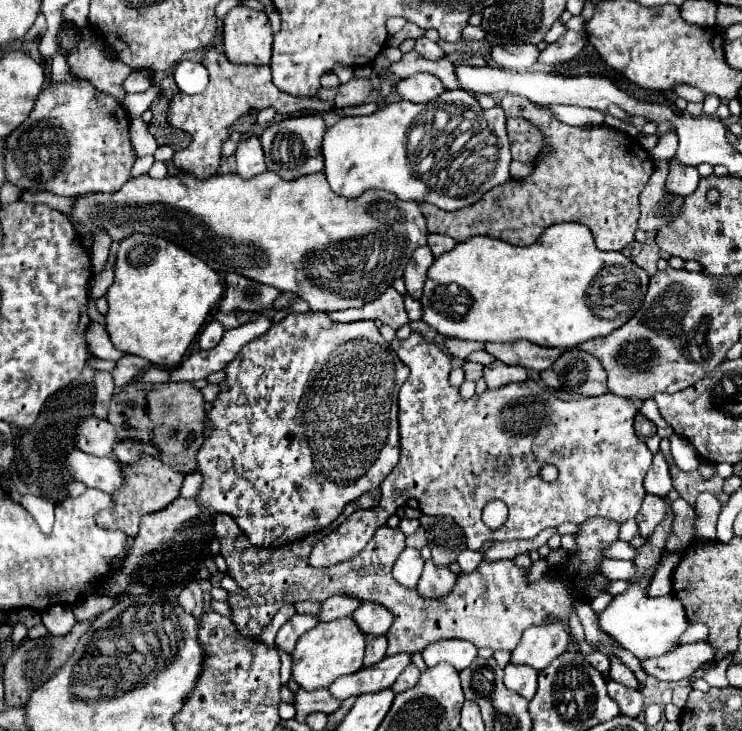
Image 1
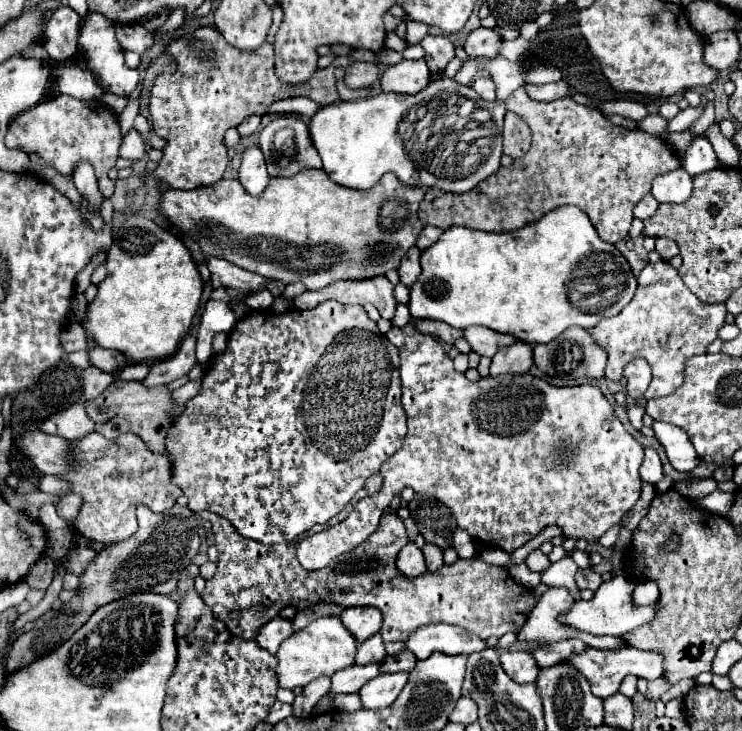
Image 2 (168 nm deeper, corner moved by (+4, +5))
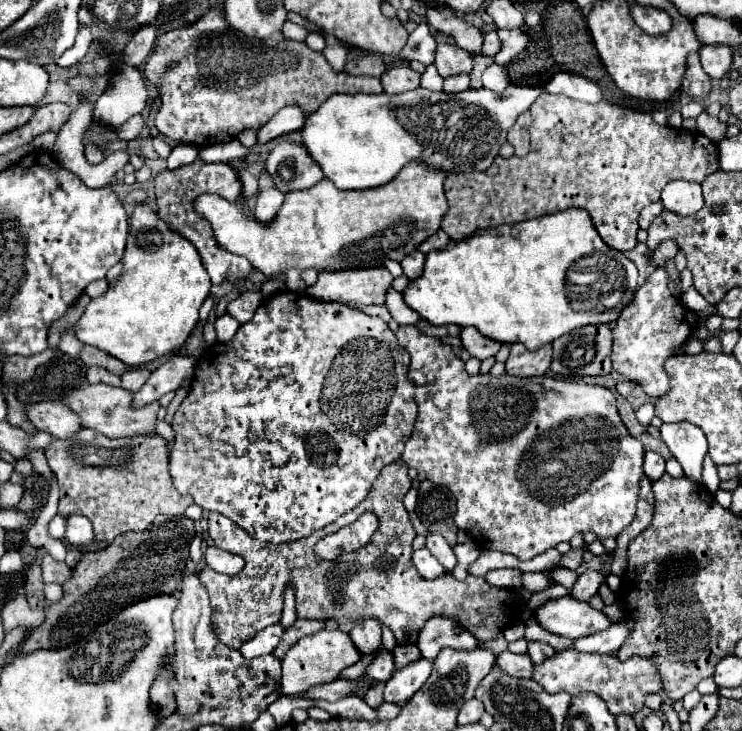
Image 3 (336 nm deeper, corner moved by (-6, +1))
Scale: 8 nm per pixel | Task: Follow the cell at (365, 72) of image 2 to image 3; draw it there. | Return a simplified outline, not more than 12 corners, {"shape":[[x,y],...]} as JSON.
{"shape":[[370,53],[346,63],[350,75],[380,77],[382,57]]}

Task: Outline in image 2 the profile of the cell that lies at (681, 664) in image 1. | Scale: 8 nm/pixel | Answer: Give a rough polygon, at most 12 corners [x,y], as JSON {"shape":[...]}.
{"shape":[[588,647],[568,659],[596,697],[616,693],[626,675],[658,679],[664,657],[634,647]]}

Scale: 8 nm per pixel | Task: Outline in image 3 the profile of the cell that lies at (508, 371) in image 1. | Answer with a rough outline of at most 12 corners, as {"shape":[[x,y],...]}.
{"shape":[[514,343],[506,373],[518,377],[546,375],[552,345],[528,351]]}

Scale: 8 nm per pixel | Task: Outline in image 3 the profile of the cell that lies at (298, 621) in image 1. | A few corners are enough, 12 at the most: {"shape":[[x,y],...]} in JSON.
{"shape":[[278,623],[240,647],[242,657],[272,653],[284,629]]}

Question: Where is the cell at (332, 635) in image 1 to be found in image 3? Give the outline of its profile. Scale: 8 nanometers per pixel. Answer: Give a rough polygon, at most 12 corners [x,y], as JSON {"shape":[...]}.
{"shape":[[338,629],[302,637],[282,657],[282,695],[338,679],[360,659]]}

